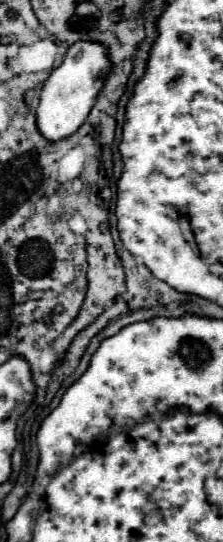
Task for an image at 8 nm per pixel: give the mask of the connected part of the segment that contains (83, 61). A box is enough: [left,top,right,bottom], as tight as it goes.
[37,40,113,140]

